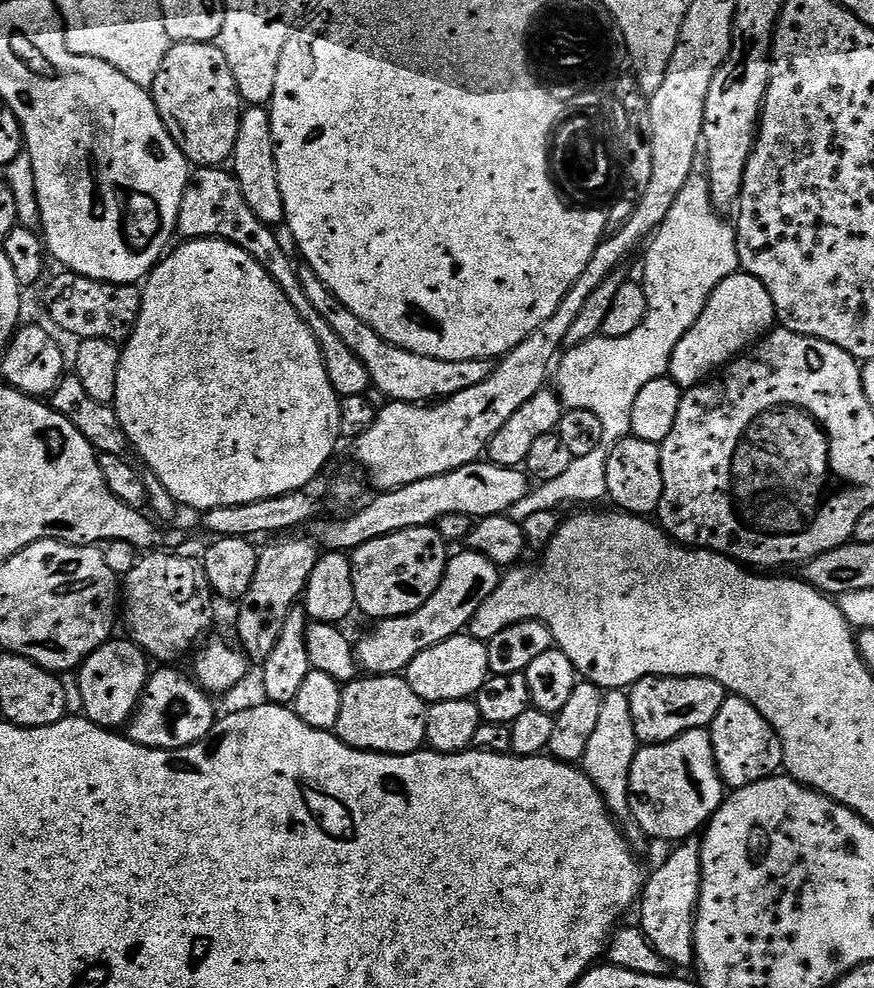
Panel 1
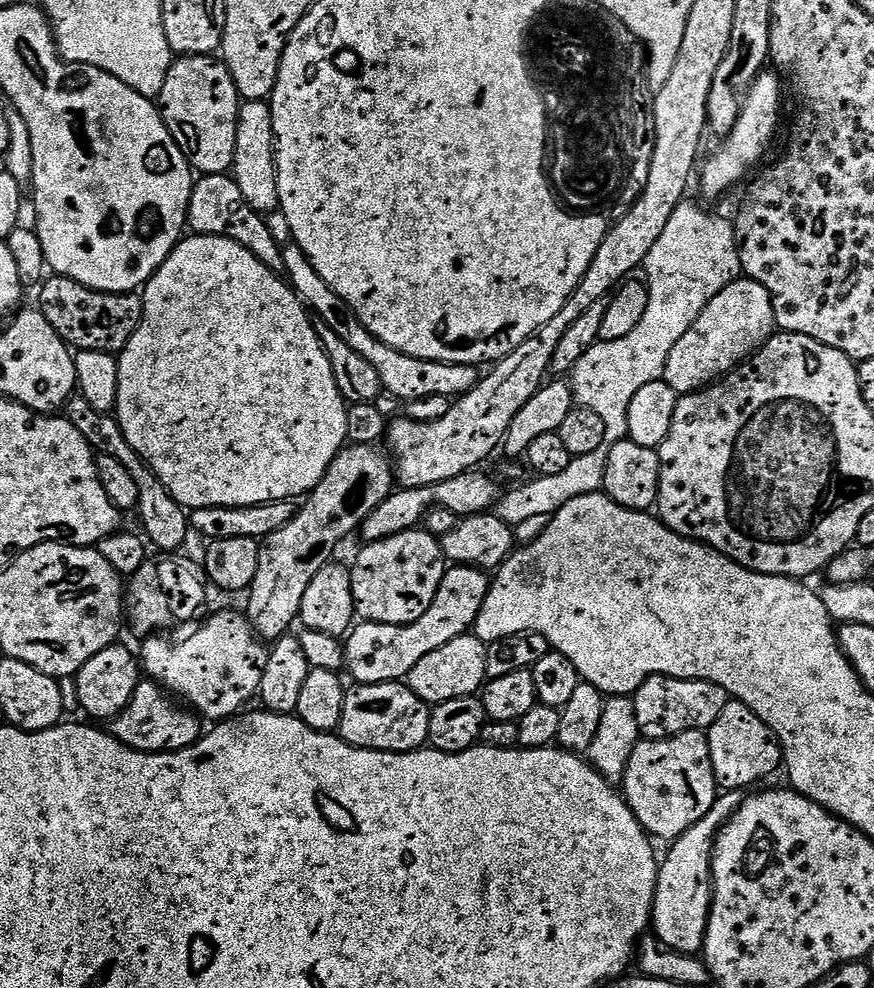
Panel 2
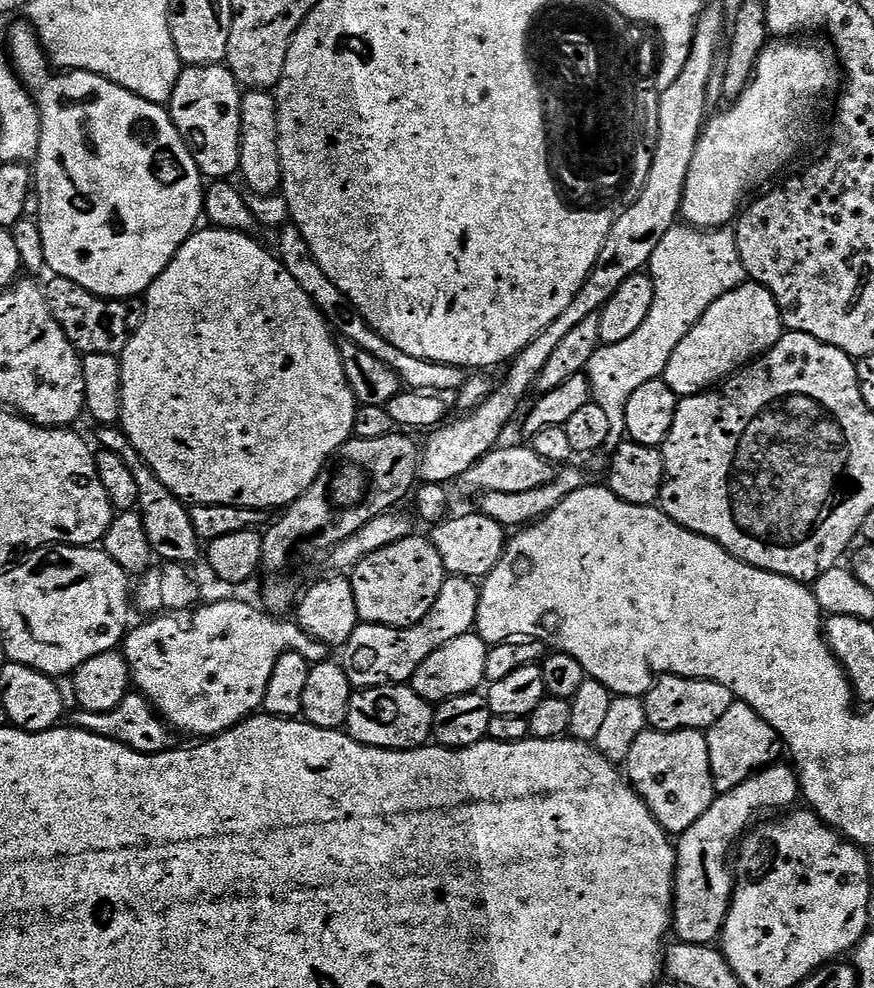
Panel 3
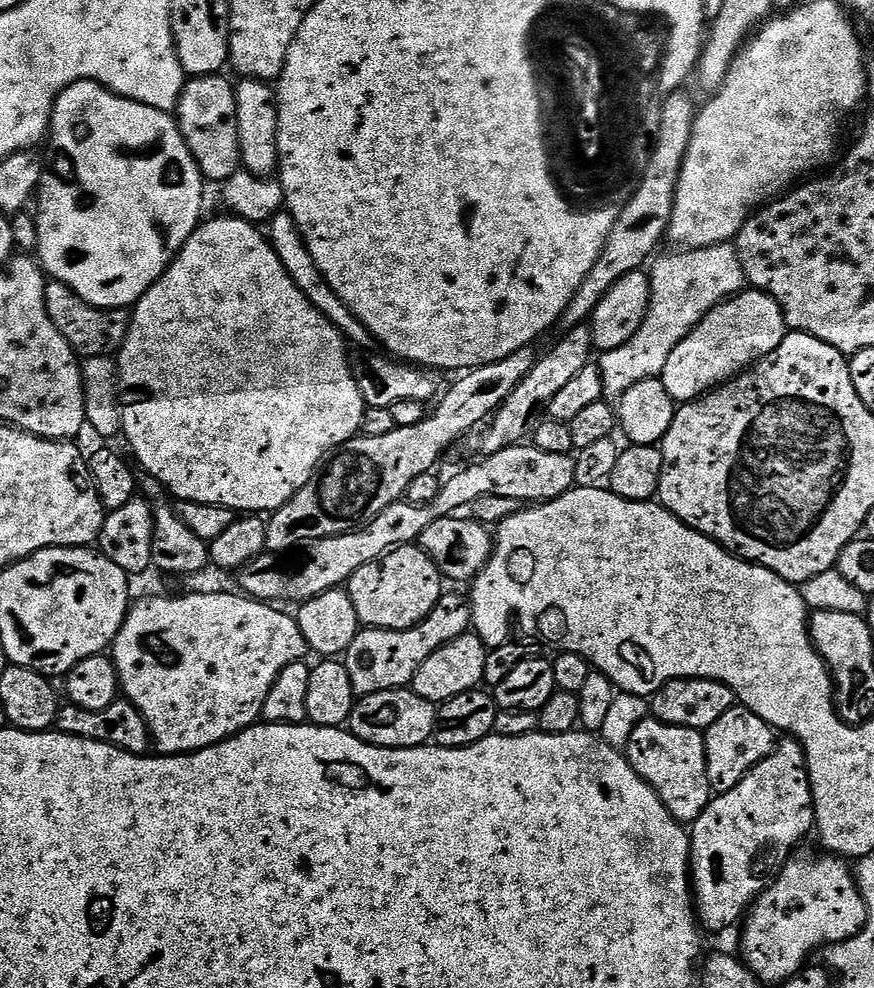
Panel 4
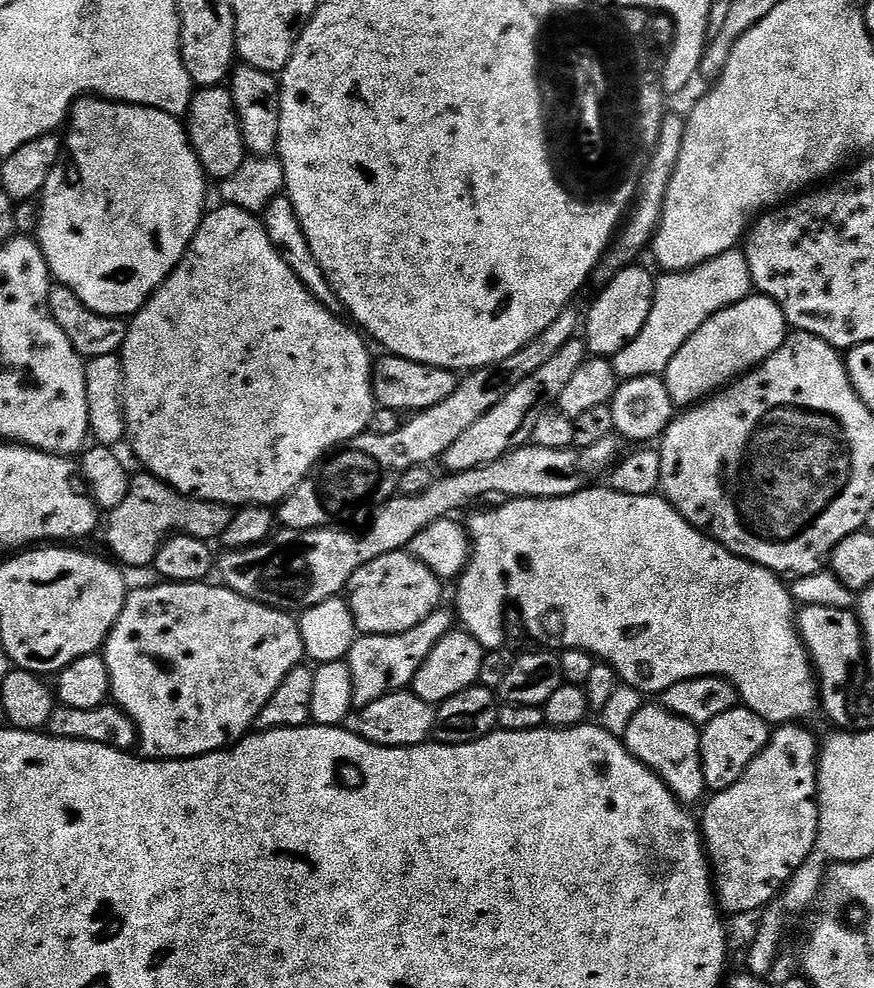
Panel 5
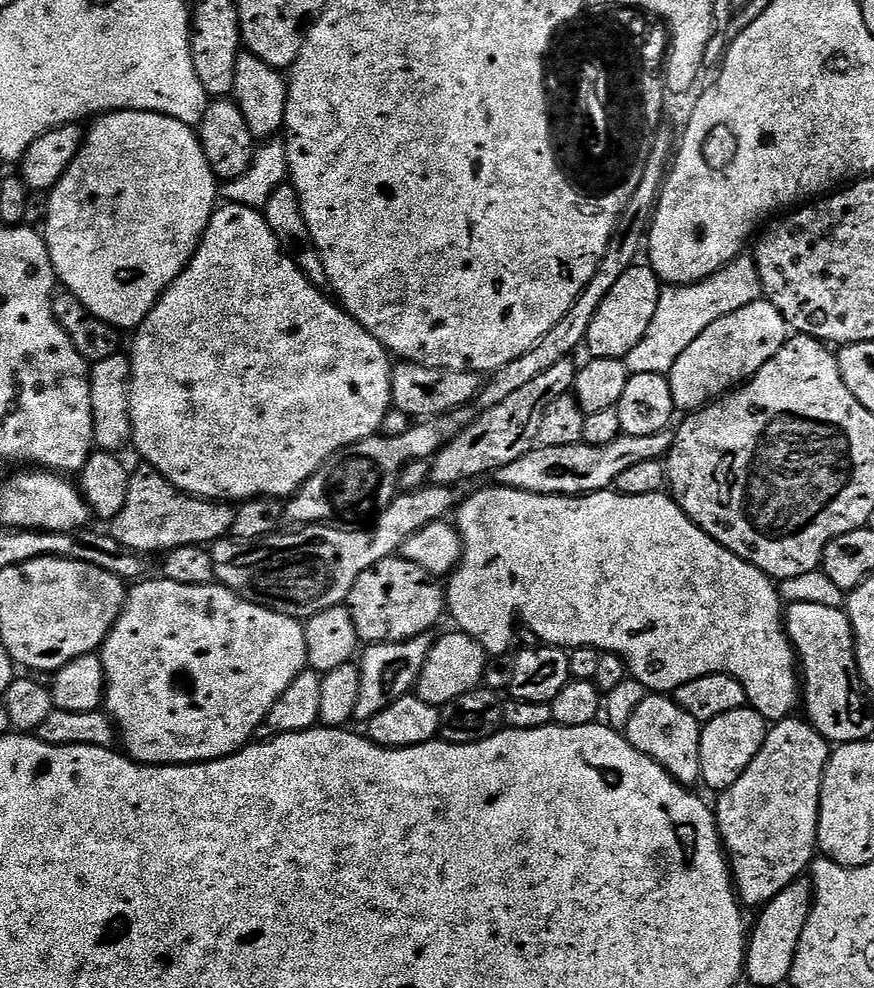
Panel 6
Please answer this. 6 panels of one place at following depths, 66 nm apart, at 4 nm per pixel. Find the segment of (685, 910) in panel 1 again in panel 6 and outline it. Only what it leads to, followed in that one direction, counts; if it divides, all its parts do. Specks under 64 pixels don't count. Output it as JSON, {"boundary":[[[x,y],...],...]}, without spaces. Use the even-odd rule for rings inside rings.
{"boundary":[[[807,719],[777,720],[769,727],[762,750],[746,766],[742,778],[719,793],[714,811],[720,842],[732,869],[741,905],[759,909],[803,877],[817,855],[816,831],[820,791],[830,745]]]}

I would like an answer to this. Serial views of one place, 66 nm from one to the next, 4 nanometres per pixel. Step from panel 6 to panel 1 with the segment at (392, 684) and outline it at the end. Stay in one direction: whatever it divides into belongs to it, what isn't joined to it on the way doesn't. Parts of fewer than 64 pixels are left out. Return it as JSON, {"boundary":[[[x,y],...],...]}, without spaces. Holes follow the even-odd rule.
{"boundary":[[[463,550],[451,557],[444,571],[442,582],[430,598],[418,610],[408,616],[395,616],[393,620],[381,620],[355,645],[356,660],[365,673],[374,676],[395,676],[403,673],[430,646],[446,642],[446,638],[459,636],[471,625],[478,606],[494,594],[500,585],[501,569],[481,552]]]}

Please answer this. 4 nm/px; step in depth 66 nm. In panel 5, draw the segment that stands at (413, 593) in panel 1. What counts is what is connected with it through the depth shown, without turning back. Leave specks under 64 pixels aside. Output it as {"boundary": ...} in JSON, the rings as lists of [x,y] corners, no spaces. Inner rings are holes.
{"boundary":[[[401,550],[382,554],[378,558],[374,558],[374,562],[366,562],[366,566],[362,566],[362,570],[358,570],[358,574],[354,574],[354,578],[350,578],[346,589],[346,599],[354,614],[357,633],[365,636],[389,636],[390,634],[402,634],[406,630],[418,626],[418,622],[430,618],[430,614],[441,607],[440,587],[442,587],[440,577],[435,576],[430,570],[430,566],[426,566],[418,558],[414,558],[411,551]]]}

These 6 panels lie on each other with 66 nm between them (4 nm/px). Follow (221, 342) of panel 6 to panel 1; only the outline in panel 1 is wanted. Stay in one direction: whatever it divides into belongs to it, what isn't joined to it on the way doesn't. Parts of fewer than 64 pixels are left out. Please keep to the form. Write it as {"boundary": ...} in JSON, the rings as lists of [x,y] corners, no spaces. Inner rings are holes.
{"boundary":[[[190,240],[181,243],[181,245],[181,248],[173,247],[161,259],[160,263],[148,273],[146,283],[142,288],[140,317],[136,323],[136,328],[132,331],[132,337],[123,345],[120,365],[118,366],[118,390],[116,391],[114,407],[120,428],[126,430],[126,438],[130,438],[137,456],[146,458],[146,466],[150,466],[150,470],[154,470],[154,474],[158,474],[158,482],[162,482],[162,486],[166,486],[166,490],[170,490],[170,494],[176,499],[177,505],[184,507],[185,504],[188,508],[200,508],[201,513],[206,513],[211,508],[217,508],[218,506],[242,506],[250,502],[262,502],[266,498],[278,498],[282,494],[307,489],[309,487],[307,484],[327,466],[328,459],[335,454],[336,444],[341,443],[340,431],[338,430],[338,410],[340,409],[341,397],[330,382],[330,374],[326,374],[326,366],[319,342],[314,338],[310,326],[306,322],[302,322],[298,310],[294,310],[294,306],[290,306],[290,298],[286,298],[286,294],[278,286],[278,282],[274,282],[274,278],[270,278],[270,274],[266,274],[266,270],[262,270],[262,266],[258,266],[258,262],[254,262],[254,258],[250,258],[250,254],[246,254],[246,250],[234,246],[228,240]]]}

